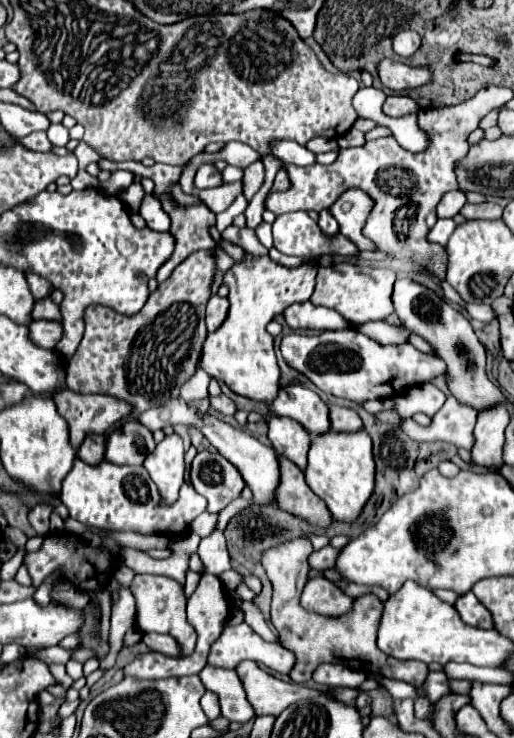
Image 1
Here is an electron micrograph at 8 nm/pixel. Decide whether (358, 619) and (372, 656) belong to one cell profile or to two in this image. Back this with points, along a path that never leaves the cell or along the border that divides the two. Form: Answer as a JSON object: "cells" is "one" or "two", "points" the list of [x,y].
{"cells":"one","points":[[360,638]]}

